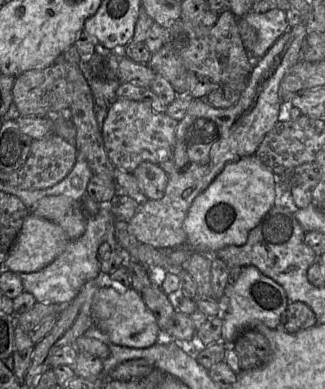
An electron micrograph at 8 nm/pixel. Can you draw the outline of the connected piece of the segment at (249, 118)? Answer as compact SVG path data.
M306 20L290 27L254 66L248 78L248 84L239 100L229 108L215 108L206 99L194 98L184 117L178 121L173 147L175 168L169 175L165 195L159 200L147 199L141 203L128 222L130 232L141 242L157 249L181 247L187 241L183 224L194 199L203 192L221 173L226 164L247 158L255 154L265 135L280 120L281 98L280 86L288 71L301 60L302 47L307 35Z

